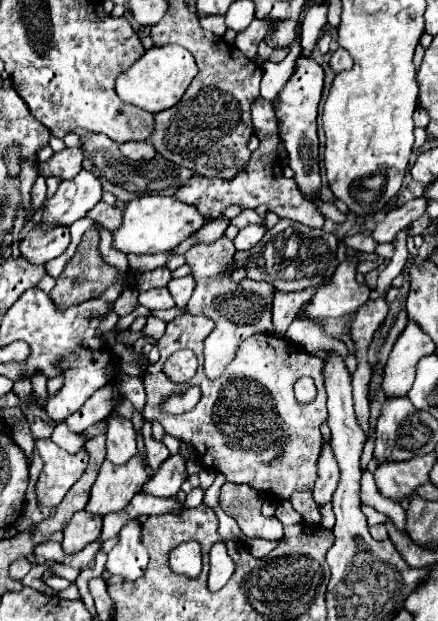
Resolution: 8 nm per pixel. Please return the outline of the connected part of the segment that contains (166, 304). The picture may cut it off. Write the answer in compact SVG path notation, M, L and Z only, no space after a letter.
M156 288L148 292L140 292L138 302L150 310L166 310L166 308L176 308L172 302L172 294L168 294L166 288Z

